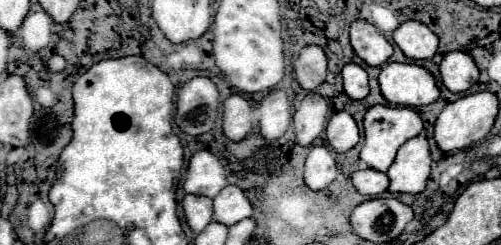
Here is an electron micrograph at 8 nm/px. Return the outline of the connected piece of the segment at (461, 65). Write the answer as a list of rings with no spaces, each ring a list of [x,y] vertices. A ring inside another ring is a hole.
[[[449,52],[443,56],[439,64],[441,80],[447,90],[459,94],[467,92],[479,78],[479,70],[473,62],[473,58],[465,52]]]

